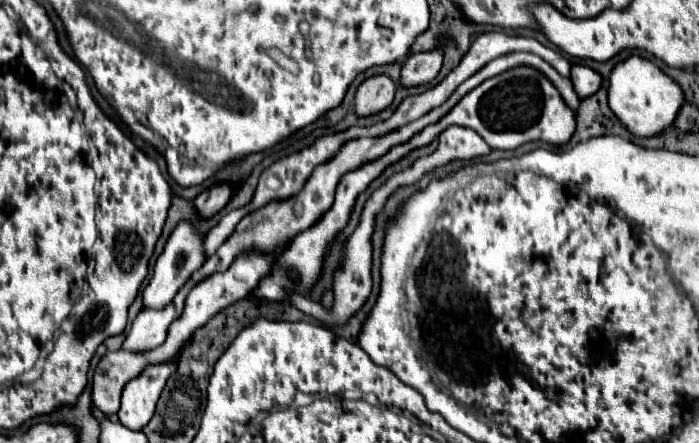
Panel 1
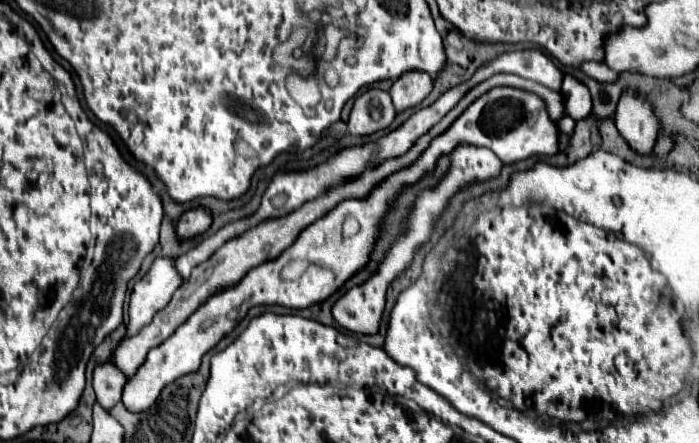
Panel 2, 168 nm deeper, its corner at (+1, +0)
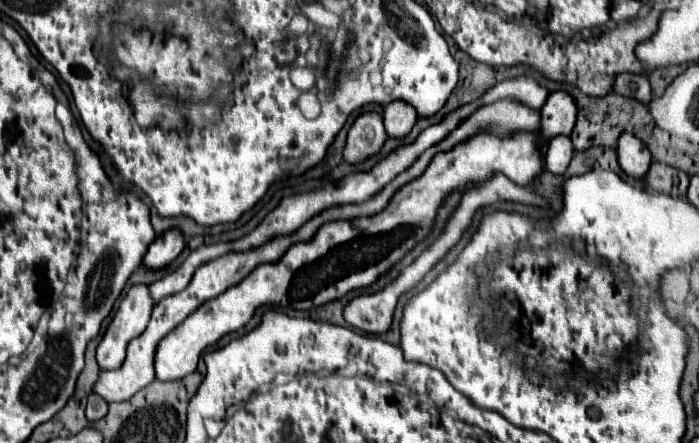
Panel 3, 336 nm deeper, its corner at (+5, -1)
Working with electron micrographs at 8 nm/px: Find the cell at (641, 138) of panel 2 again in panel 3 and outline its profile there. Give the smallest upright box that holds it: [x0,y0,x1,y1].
[617,133,651,177]

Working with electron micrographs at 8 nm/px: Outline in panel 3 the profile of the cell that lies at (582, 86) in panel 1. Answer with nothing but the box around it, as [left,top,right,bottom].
[539,91,577,143]

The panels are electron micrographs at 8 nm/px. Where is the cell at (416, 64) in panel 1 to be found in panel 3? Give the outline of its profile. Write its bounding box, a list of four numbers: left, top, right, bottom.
[383,101,417,137]

